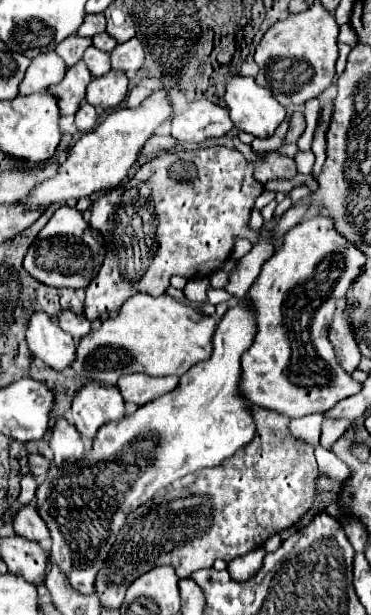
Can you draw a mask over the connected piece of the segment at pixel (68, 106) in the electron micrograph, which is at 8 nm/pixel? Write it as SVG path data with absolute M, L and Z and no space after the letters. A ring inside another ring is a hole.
M77 62L75 66L67 68L67 74L59 84L47 88L47 92L57 98L61 116L69 116L77 112L79 104L85 98L85 88L89 82L91 82L89 68L85 66L85 62Z

